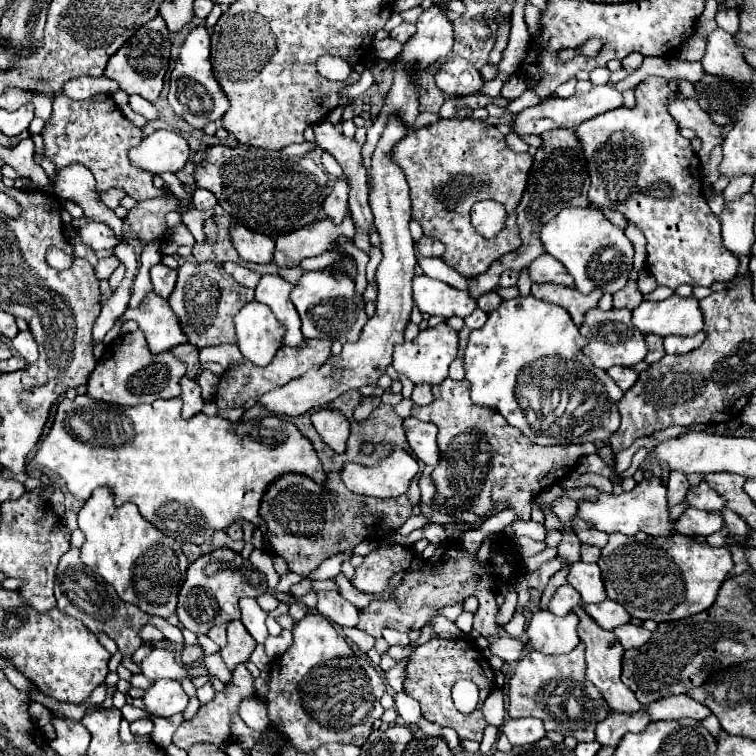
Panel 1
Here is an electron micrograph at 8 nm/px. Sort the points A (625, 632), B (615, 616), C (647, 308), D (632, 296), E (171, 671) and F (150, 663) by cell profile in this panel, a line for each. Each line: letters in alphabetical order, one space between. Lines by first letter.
A
B
C
D
E F

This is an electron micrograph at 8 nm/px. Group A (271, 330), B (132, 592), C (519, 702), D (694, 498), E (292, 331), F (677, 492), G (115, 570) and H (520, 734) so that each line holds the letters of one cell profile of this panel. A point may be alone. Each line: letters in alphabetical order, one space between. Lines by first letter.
A
B G
C
D
E
F
H

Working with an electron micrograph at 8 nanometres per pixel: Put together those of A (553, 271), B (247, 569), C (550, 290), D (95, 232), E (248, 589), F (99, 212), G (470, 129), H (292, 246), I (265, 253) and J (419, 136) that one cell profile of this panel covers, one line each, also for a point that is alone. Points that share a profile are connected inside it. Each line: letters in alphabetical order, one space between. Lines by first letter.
A
B E
C
D
F
G J
H
I

